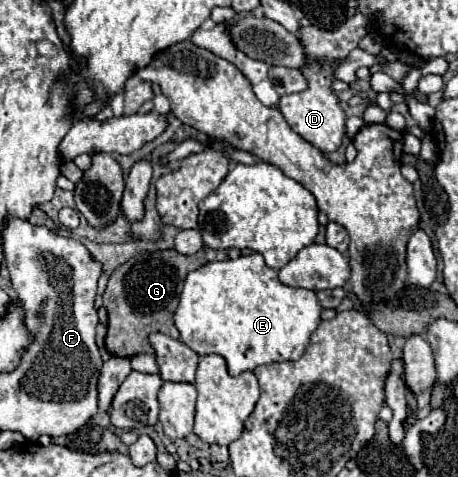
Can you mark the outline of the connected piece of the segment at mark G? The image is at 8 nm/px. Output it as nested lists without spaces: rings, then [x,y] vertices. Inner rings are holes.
[[[203,246],[193,256],[179,254],[177,250],[163,250],[163,252],[143,252],[123,266],[119,266],[105,288],[103,294],[103,306],[109,314],[109,326],[105,336],[105,346],[109,354],[113,356],[125,356],[131,358],[135,354],[151,354],[153,346],[147,342],[153,332],[167,334],[175,340],[179,340],[179,330],[173,324],[173,314],[179,304],[179,296],[183,290],[183,282],[189,272],[197,270],[199,266],[215,260],[217,252],[209,246]],[[147,328],[147,334],[145,334]]]

